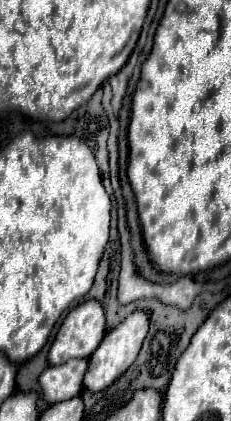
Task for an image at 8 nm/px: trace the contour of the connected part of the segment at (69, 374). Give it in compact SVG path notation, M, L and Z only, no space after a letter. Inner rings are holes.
M68 360L60 366L48 366L40 376L38 384L48 404L70 400L82 392L82 378L88 368L88 360Z

